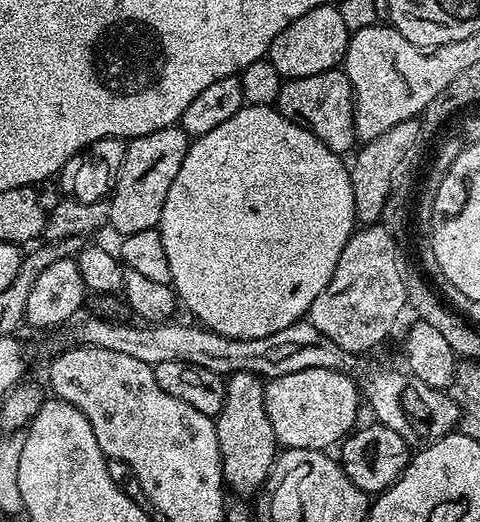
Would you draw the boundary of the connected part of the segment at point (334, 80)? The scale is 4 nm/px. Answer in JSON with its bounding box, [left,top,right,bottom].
[274,68,357,155]

